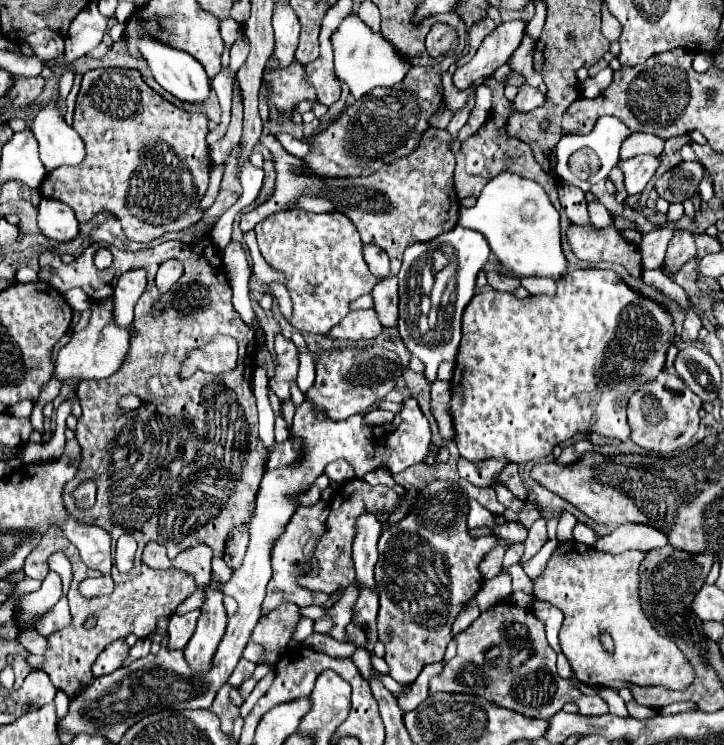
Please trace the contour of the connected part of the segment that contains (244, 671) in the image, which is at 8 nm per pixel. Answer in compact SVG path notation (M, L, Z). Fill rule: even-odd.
M241 658L239 664L235 666L231 678L229 678L229 684L231 684L231 686L239 686L243 680L247 680L247 678L253 674L253 670L255 670L255 664L251 664L249 660Z

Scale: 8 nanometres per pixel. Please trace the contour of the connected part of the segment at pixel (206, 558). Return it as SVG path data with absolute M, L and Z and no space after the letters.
M199 544L181 552L175 560L171 560L171 566L193 574L195 586L203 588L211 580L211 550L205 544Z

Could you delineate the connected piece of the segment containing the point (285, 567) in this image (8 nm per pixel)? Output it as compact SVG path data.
M321 499L317 504L313 504L313 506L299 506L297 512L293 514L291 522L285 526L283 536L273 546L273 556L271 556L273 576L271 576L269 584L267 584L267 596L265 596L263 608L261 608L263 614L271 612L273 608L277 608L283 602L293 602L297 606L313 606L313 604L321 606L329 598L323 592L311 592L312 590L307 590L307 588L303 588L303 586L299 586L295 582L301 574L305 574L309 570L309 558L315 552L317 540L326 532L326 520L329 514L329 502Z

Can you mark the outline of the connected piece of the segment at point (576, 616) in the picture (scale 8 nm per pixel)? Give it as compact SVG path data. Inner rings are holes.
M567 540L555 548L541 576L531 580L535 600L551 602L565 616L559 630L559 646L581 684L607 686L607 682L621 680L637 686L663 684L681 690L693 682L695 674L683 652L675 642L659 636L641 612L637 570L643 558L645 552L639 550L605 554L577 540ZM603 632L613 638L613 656L599 640Z

